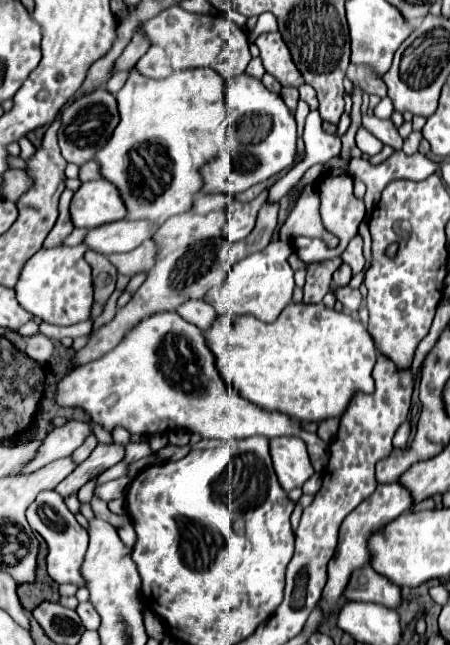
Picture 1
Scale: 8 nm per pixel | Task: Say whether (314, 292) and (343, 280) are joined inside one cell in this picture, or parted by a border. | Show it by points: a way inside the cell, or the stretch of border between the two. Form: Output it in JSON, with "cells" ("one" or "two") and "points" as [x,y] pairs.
{"cells":"two","points":[[333,284],[333,274],[337,271],[337,268],[339,268],[339,266],[341,266],[342,263]]}

